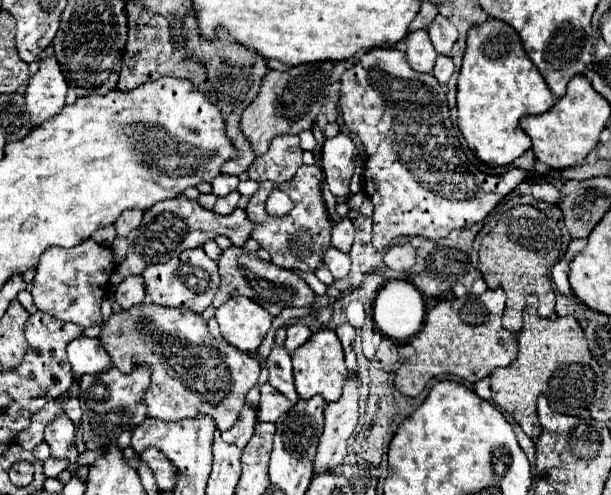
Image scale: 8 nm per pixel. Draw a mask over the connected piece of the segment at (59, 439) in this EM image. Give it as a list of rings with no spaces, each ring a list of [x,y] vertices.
[[[59,413],[59,415],[45,427],[45,441],[47,441],[49,447],[51,447],[51,455],[57,457],[57,459],[67,457],[73,435],[75,435],[75,425],[73,425],[73,421],[71,421],[65,413]]]

